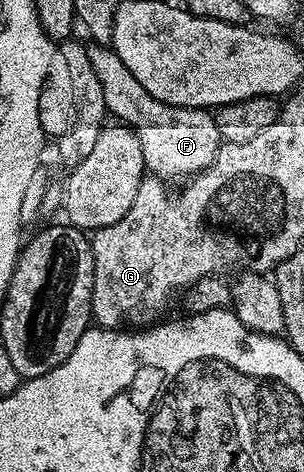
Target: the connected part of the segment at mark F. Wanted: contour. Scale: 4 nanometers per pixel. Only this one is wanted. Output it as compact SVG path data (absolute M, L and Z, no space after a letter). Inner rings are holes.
M94 43L89 46L87 53L103 91L107 114L121 124L129 125L140 139L147 174L167 183L175 183L203 173L214 164L218 148L224 142L216 127L214 113L209 108L193 109L158 102L128 71L112 48Z

